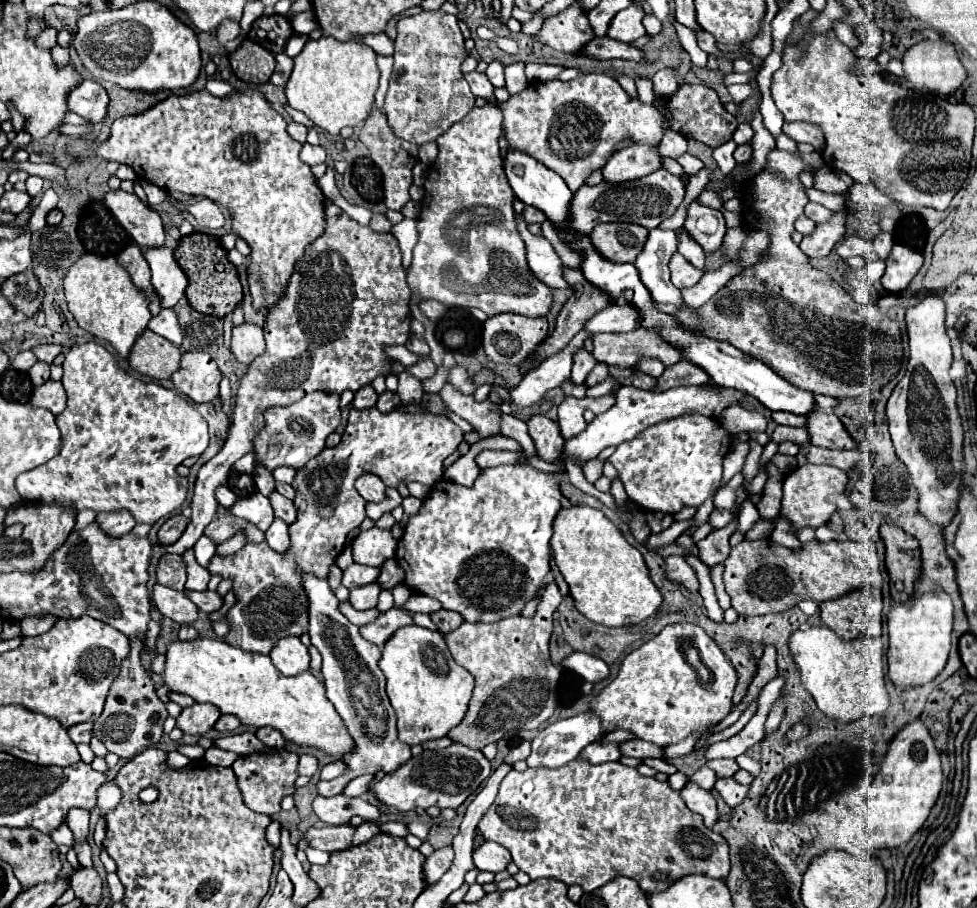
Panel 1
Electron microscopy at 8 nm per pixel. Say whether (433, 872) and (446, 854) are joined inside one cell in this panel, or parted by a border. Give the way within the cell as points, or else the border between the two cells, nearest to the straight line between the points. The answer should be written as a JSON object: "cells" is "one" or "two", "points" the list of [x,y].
{"cells":"one","points":[[433,860]]}

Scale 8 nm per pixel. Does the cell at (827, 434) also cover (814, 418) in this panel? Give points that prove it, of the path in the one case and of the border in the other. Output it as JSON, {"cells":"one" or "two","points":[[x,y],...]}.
{"cells":"one","points":[[823,426]]}

